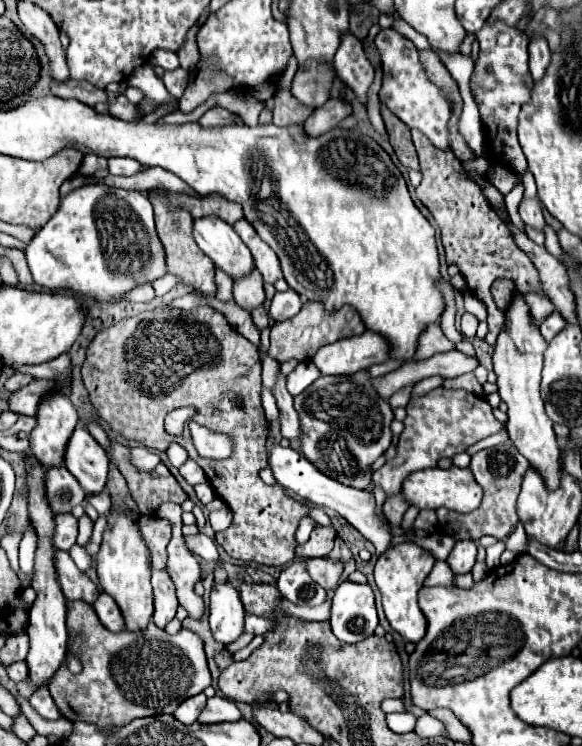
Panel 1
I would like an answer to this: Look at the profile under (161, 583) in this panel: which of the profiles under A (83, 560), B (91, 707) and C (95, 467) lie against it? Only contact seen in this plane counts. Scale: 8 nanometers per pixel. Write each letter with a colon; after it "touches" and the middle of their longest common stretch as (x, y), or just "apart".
A: apart
B: touches (158, 626)
C: apart

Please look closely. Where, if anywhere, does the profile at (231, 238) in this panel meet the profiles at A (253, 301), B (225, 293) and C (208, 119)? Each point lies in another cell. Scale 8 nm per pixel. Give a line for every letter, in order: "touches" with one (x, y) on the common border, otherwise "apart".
A: touches (244, 276)
B: touches (225, 273)
C: apart

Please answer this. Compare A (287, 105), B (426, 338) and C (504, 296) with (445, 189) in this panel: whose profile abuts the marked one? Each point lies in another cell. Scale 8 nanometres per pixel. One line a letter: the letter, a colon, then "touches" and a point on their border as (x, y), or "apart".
A: apart
B: apart
C: touches (490, 289)

